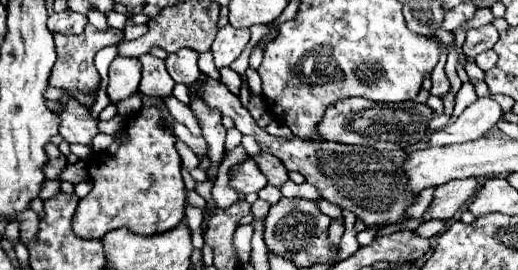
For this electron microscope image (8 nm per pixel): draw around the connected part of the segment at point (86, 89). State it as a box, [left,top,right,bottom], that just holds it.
[49,24,123,106]

